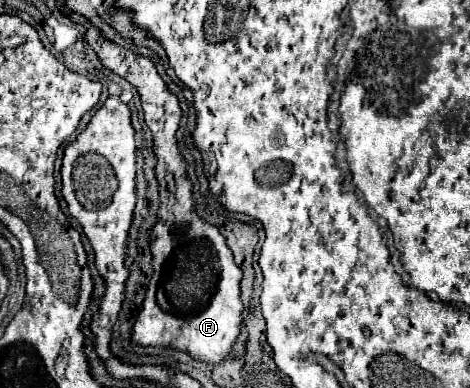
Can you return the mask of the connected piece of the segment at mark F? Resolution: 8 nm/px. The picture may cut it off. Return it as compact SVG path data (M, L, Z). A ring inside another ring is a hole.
M86 24L86 28L88 30L84 40L96 50L102 64L120 74L124 80L132 82L140 92L144 120L154 136L154 172L160 184L160 208L156 214L158 220L148 238L154 274L150 278L144 304L134 318L130 340L140 346L170 346L174 350L188 352L188 356L194 360L220 364L232 356L232 346L242 326L242 270L234 264L218 228L202 220L194 210L192 182L184 174L184 160L174 136L182 116L180 102L174 94L168 92L150 58L134 56L130 50L104 40L102 34L90 24Z

